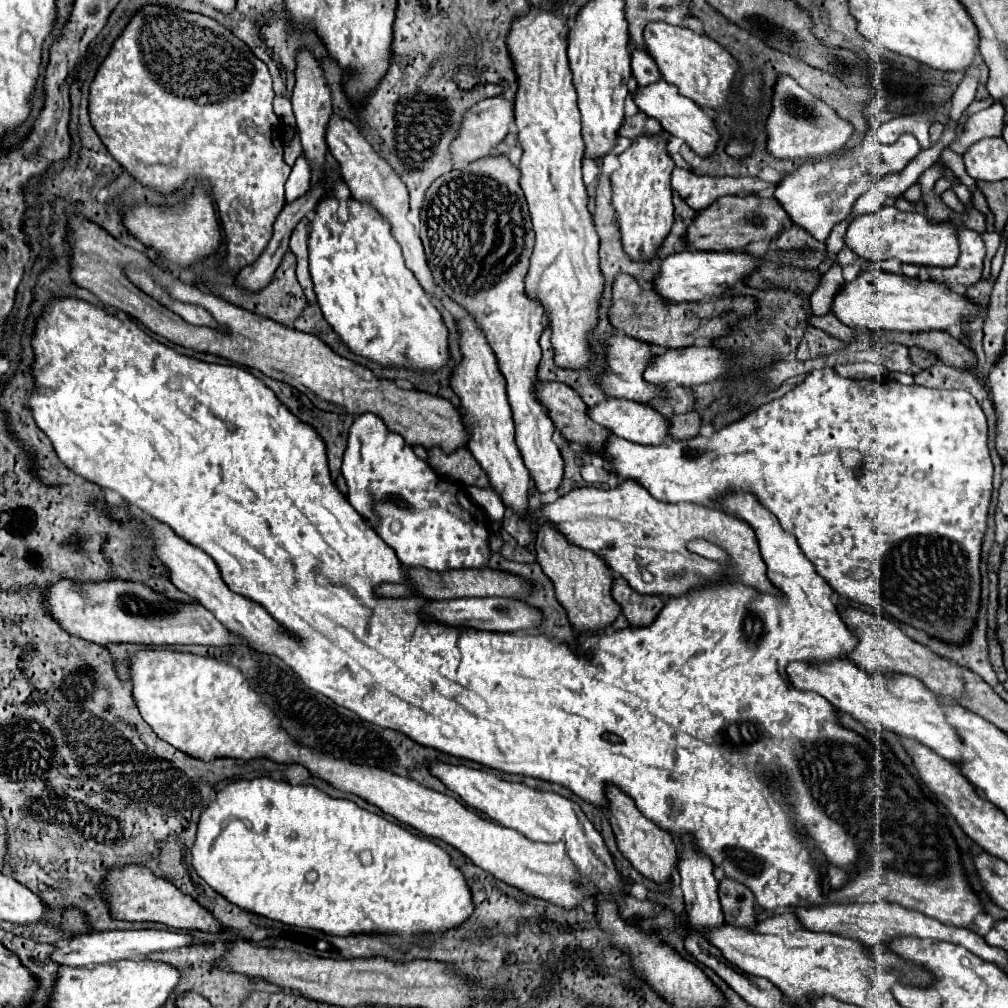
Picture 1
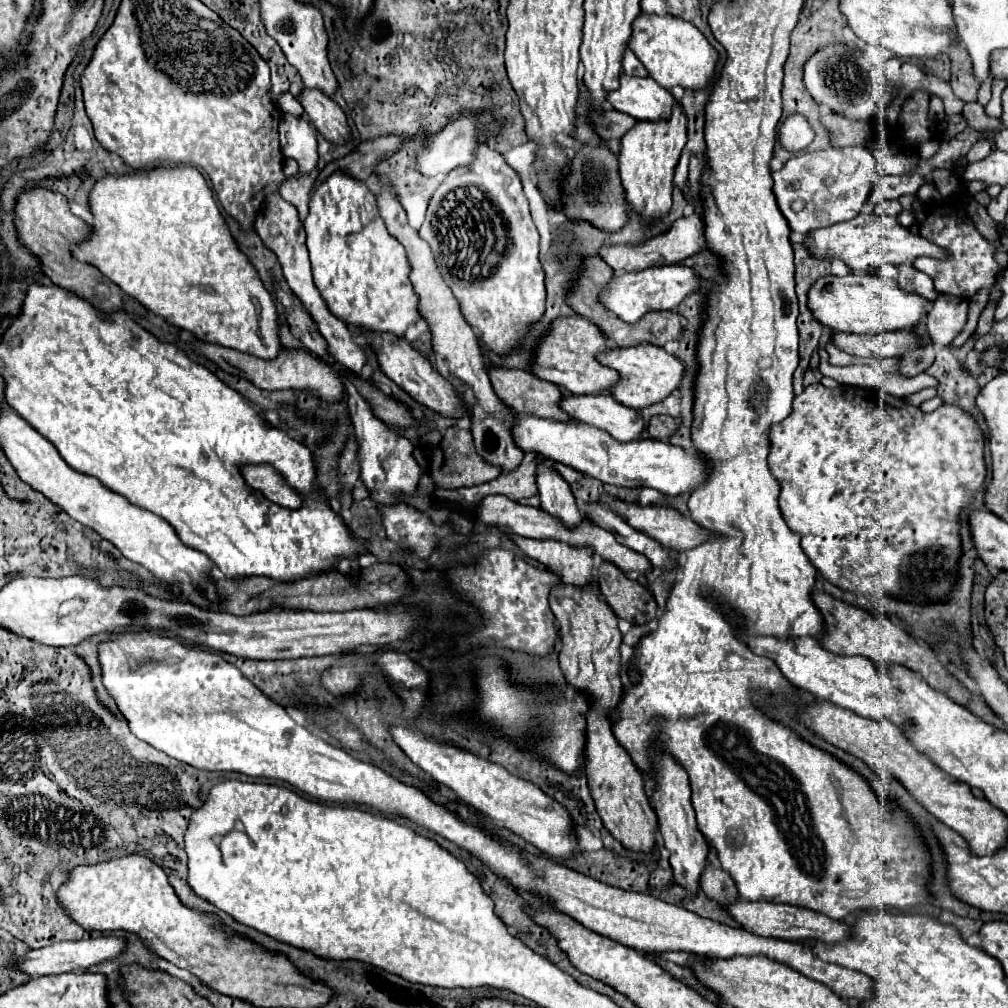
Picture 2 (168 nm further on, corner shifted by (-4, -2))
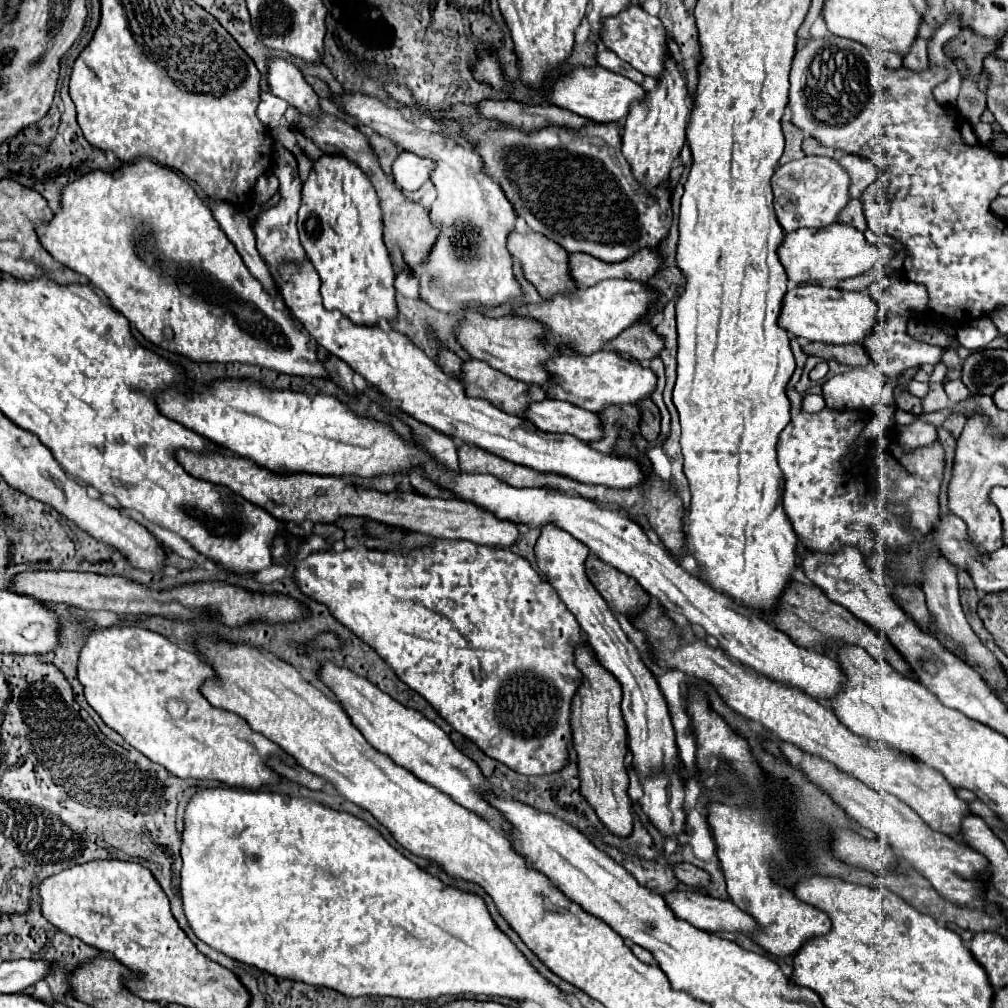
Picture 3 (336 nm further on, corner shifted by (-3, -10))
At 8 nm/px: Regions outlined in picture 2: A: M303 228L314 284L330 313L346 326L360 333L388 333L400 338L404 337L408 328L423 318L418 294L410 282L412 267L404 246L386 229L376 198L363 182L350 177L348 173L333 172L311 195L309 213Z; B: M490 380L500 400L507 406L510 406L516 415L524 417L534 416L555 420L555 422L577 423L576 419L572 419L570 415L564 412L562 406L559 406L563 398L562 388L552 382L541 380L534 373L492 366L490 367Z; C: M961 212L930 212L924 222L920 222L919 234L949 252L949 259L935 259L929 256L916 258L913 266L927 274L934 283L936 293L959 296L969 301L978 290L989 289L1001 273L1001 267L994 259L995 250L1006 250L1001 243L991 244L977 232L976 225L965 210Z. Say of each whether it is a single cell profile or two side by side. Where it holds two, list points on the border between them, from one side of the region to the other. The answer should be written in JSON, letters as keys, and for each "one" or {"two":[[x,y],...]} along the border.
{"A":"one","B":"one","C":"one"}

